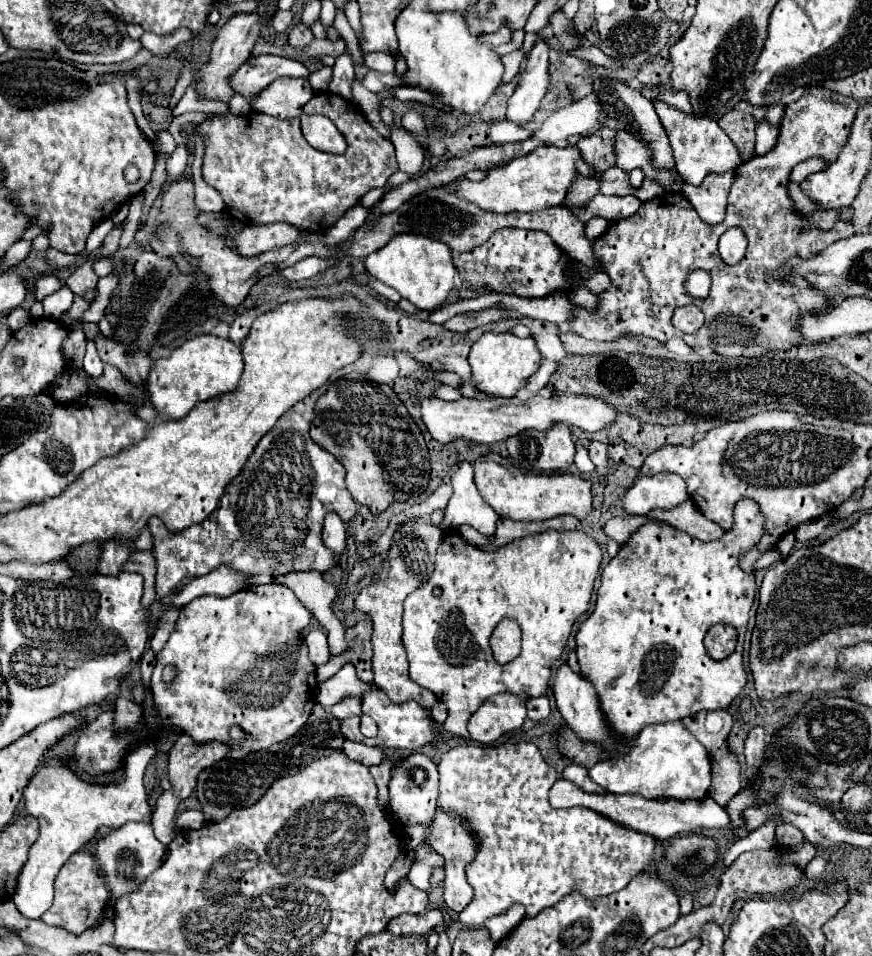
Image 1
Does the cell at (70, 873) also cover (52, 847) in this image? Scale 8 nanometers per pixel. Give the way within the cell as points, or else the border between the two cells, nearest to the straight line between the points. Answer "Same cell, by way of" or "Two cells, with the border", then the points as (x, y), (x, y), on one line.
Two cells, with the border (41, 919), (52, 906), (54, 883), (59, 870), (73, 854), (83, 849)

